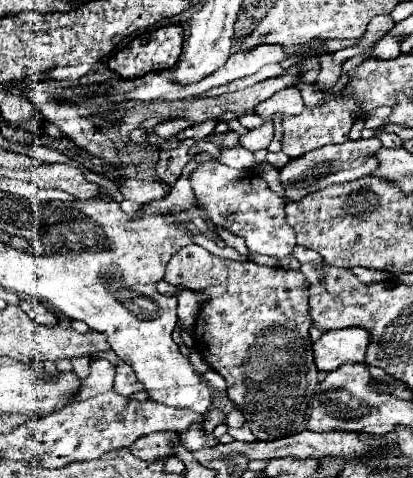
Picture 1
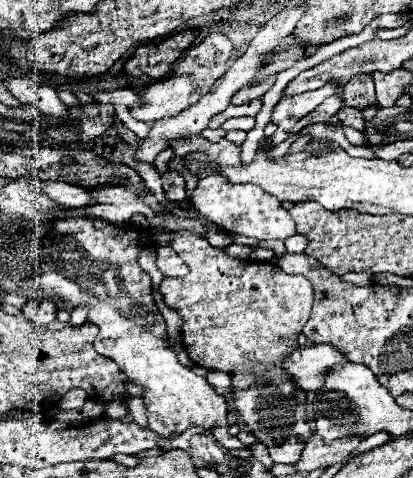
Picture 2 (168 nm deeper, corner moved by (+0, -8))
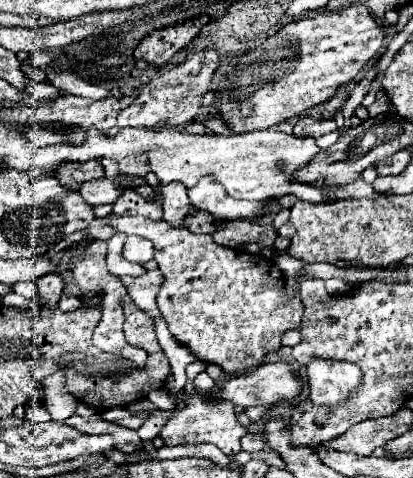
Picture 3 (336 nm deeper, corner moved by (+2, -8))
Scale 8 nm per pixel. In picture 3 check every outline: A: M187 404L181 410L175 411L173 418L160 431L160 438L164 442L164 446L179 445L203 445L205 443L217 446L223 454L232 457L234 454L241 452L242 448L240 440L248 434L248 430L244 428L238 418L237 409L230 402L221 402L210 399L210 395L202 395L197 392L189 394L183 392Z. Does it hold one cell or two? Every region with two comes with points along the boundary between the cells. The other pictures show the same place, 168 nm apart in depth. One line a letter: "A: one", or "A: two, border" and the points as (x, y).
A: one

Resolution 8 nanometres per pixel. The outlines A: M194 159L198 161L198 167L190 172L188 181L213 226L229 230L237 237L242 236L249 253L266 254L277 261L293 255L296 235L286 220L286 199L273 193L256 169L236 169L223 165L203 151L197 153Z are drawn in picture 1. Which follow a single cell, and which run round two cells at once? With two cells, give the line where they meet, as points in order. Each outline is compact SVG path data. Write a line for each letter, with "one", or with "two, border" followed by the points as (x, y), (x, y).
A: one

